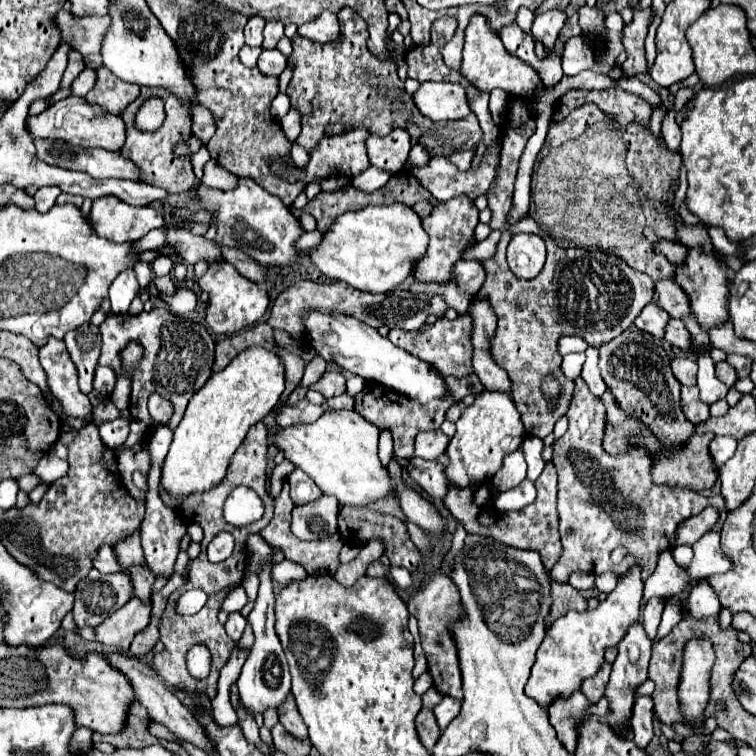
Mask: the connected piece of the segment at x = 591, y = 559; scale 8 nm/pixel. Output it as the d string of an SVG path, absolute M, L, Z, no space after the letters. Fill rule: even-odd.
M578 377L574 381L574 395L568 407L568 431L554 441L554 457L552 463L558 471L558 515L560 515L560 537L562 537L562 555L560 561L552 569L552 577L560 583L568 581L572 571L586 571L586 573L606 573L612 571L616 575L626 573L634 563L644 567L644 579L654 571L658 553L664 549L674 547L676 527L680 521L698 515L706 507L716 507L720 513L726 511L726 501L722 495L704 497L696 491L682 491L682 489L664 489L650 481L650 465L652 459L644 449L630 449L620 457L610 457L600 449L600 437L604 433L604 405L600 399L594 397L586 383ZM624 547L626 555L620 563L612 561L612 551Z

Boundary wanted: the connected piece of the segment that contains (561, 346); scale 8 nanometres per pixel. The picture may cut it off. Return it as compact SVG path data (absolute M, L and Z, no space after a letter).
M564 335L558 339L558 353L564 357L568 353L576 353L576 351L586 351L586 341L582 337L576 335Z

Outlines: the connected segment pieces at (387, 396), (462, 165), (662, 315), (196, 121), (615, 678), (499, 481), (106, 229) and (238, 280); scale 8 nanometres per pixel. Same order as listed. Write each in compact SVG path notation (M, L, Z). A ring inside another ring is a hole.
M368 383L362 393L356 397L354 409L360 411L368 421L378 421L378 429L388 427L394 435L394 455L396 457L412 457L414 455L414 439L422 431L440 429L444 421L446 409L452 405L450 401L430 401L428 405L420 405L418 401L408 401L408 397L400 397L400 393L392 393L390 389L384 389L384 385Z
M464 151L464 153L456 153L450 157L450 163L454 163L461 171L470 169L470 161L474 157L474 151Z
M648 303L642 313L636 317L634 325L650 335L654 335L656 339L664 339L664 329L666 329L666 323L670 321L670 315L660 309L656 303Z
M198 105L192 111L192 135L202 139L202 143L210 141L210 137L216 133L216 121L208 109Z
M640 621L632 623L628 627L626 635L622 637L622 641L618 643L618 657L612 665L610 681L608 681L608 687L606 687L606 697L610 699L610 709L612 709L612 715L610 715L608 723L612 725L612 729L616 729L624 737L626 737L626 732L622 731L620 723L624 723L630 717L630 711L632 711L632 705L634 705L634 687L648 679L650 651L652 651L652 639L648 637L646 629L642 627Z
M518 449L516 453L510 453L504 459L502 469L496 473L496 477L492 477L492 485L498 493L504 493L504 491L516 487L524 479L526 479L526 465L524 465L524 457Z
M112 195L100 197L92 203L90 221L96 225L96 231L100 231L102 237L122 243L138 241L150 229L164 225L164 217L150 205L134 207Z
M228 261L210 263L206 275L198 279L198 285L200 285L202 291L206 291L210 295L210 301L206 305L208 327L220 337L234 335L236 331L242 331L244 327L254 325L264 315L264 311L270 303L266 289L262 289L260 285L256 285L250 279L242 277L238 273L238 269L234 265L230 265Z

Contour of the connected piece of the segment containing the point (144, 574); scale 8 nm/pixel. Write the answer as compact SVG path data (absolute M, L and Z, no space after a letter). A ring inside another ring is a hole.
M132 567L132 583L134 583L134 597L138 597L144 605L152 605L152 585L154 585L154 573L150 573L146 567Z

